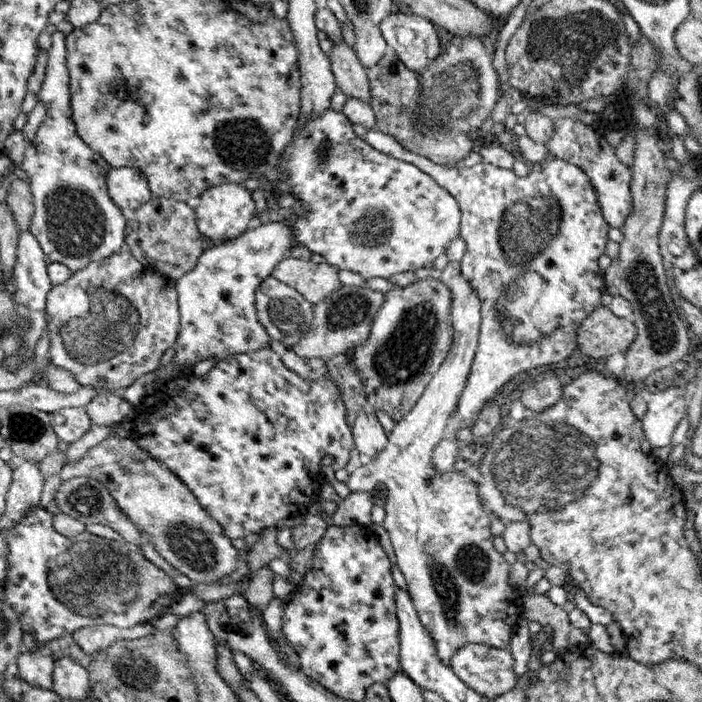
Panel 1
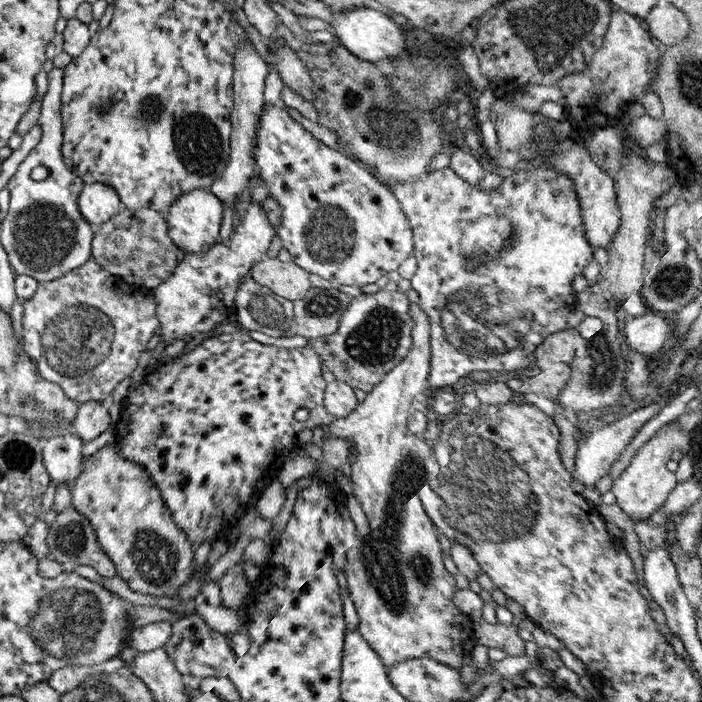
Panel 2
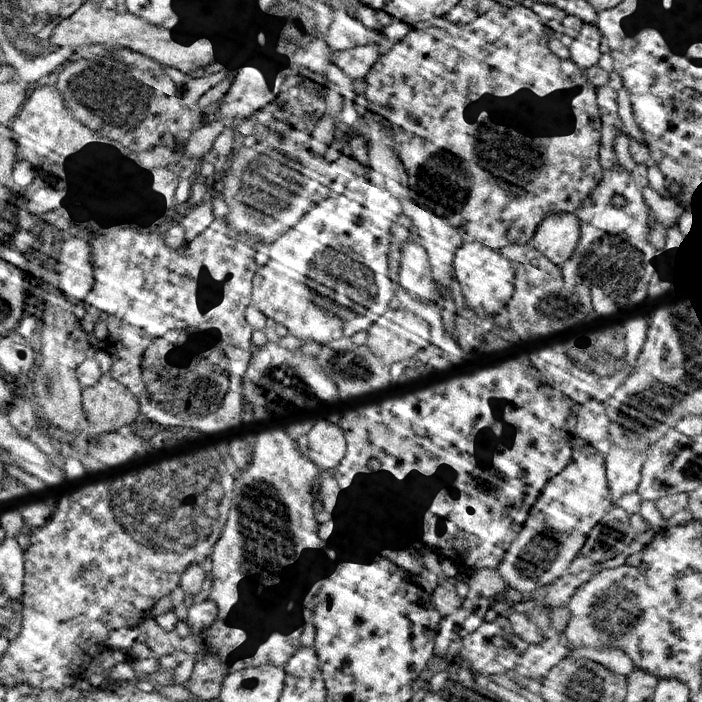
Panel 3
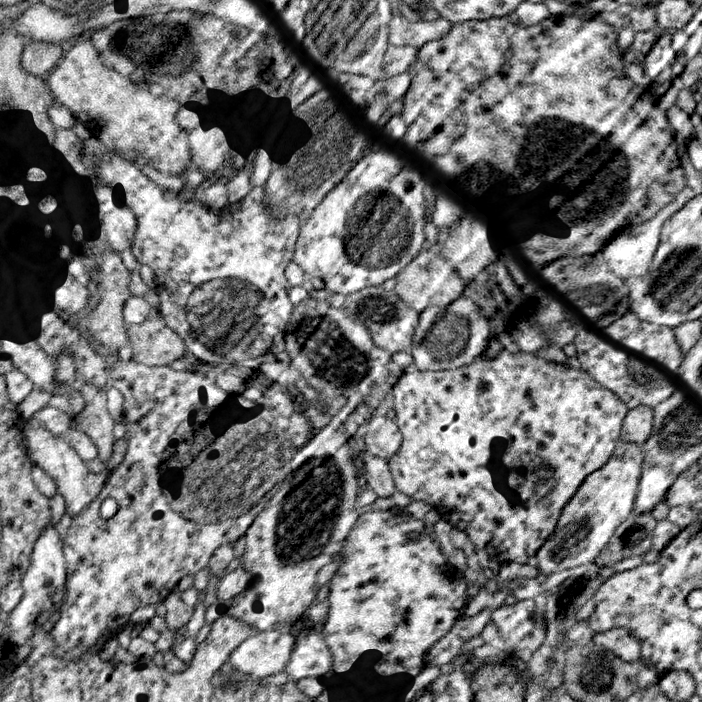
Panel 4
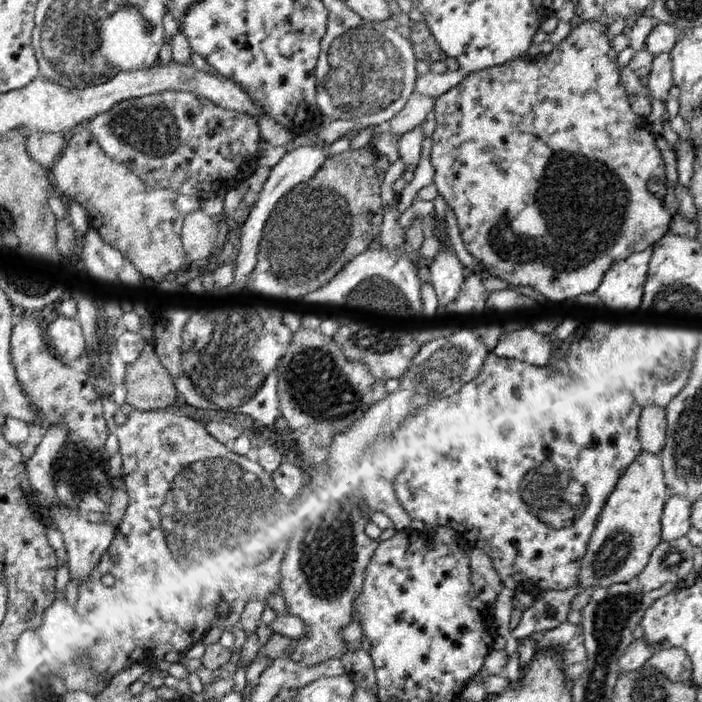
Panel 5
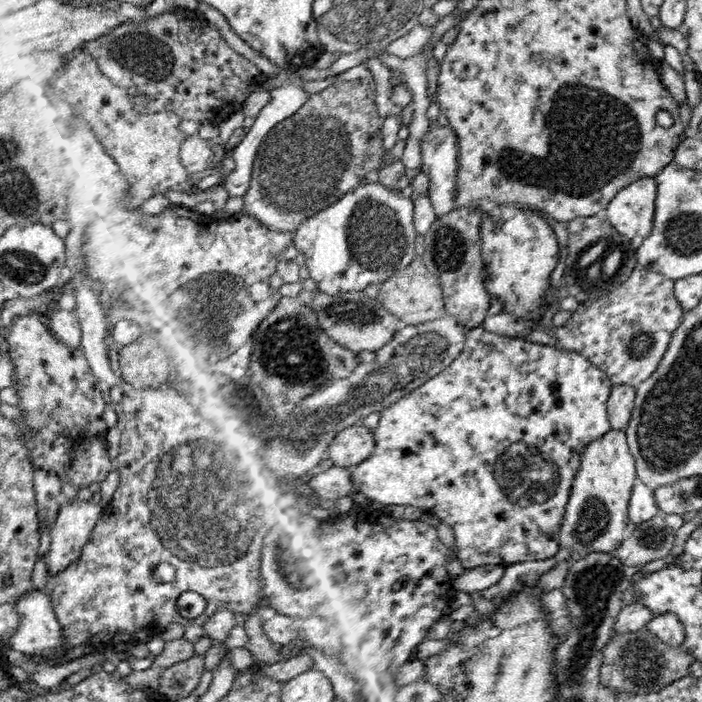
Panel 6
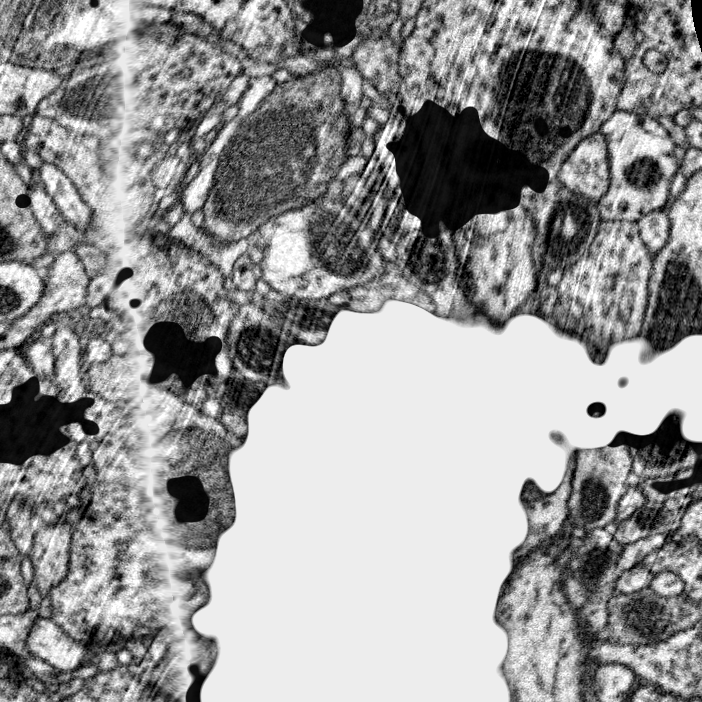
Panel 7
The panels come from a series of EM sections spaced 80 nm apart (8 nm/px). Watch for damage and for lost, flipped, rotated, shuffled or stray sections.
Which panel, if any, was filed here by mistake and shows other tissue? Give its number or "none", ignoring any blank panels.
none

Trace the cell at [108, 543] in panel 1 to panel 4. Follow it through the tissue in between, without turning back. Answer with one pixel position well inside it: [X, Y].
[651, 599]

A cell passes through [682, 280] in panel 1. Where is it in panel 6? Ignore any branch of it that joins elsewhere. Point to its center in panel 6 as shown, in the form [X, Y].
[64, 324]

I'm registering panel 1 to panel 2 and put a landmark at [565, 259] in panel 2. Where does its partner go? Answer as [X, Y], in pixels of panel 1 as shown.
[591, 243]

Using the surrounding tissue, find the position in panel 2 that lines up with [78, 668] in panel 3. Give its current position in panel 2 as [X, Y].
[600, 679]

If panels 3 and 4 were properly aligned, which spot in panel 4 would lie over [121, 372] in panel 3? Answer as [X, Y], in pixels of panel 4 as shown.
[168, 312]

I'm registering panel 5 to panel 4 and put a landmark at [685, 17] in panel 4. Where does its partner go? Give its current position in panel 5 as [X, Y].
[680, 41]

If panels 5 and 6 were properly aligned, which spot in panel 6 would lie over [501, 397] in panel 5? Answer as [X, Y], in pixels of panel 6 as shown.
[489, 371]

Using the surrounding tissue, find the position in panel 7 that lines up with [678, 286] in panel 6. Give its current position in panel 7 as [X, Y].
[644, 226]

